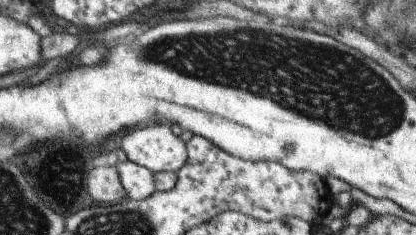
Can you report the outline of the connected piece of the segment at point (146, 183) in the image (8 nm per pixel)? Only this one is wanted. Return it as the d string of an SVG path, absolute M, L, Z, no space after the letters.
M128 160L117 161L114 167L126 197L133 200L144 199L155 190L152 173L144 167Z

